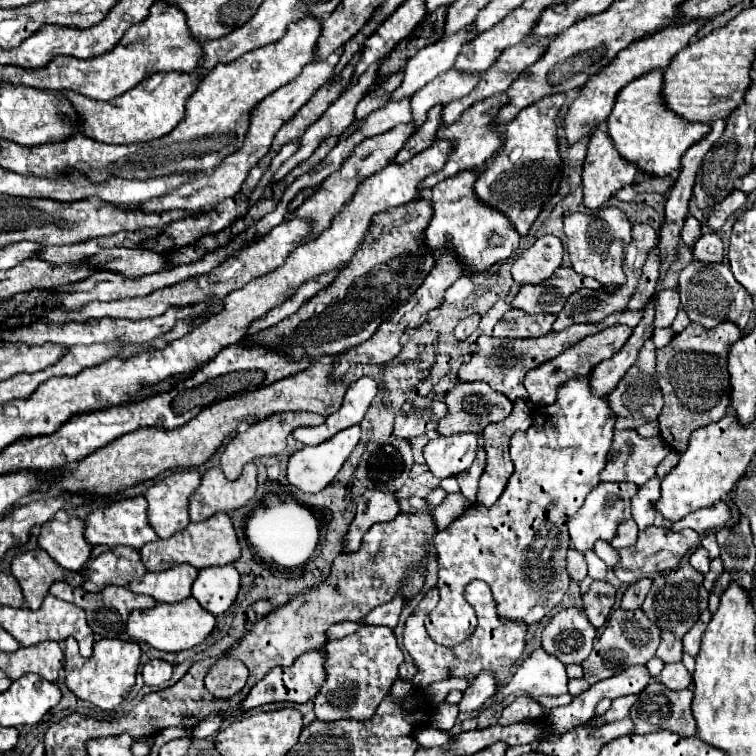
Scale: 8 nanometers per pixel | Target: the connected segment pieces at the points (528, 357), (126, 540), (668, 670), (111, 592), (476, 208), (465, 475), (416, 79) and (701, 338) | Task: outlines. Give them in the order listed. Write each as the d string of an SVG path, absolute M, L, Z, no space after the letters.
M624 310L620 314L612 314L608 316L606 320L602 322L596 322L596 324L572 324L568 330L562 330L562 332L548 332L548 336L542 336L542 338L518 338L518 340L508 340L508 338L494 338L494 336L478 336L476 340L476 350L470 354L470 358L460 366L458 374L456 374L456 380L460 384L466 384L466 382L486 382L490 384L490 388L494 388L496 392L502 392L506 398L510 400L516 400L516 398L524 398L528 400L530 404L530 398L528 398L528 392L526 388L522 386L522 380L524 380L524 374L558 356L564 348L570 348L572 344L580 342L582 338L590 336L590 334L596 334L604 328L610 328L610 326L616 326L616 324L628 324L630 328L634 328L642 318L642 310L640 312L630 312L630 310Z
M134 496L134 498L122 498L112 504L100 506L92 510L84 522L84 538L88 544L106 544L106 546L132 546L132 548L142 548L144 544L156 540L156 532L148 524L146 518L146 502L144 496Z
M682 662L666 664L660 672L660 682L670 690L684 690L690 686L690 674L686 672Z
M54 582L50 586L50 594L56 596L56 598L60 598L60 600L66 600L66 602L72 602L72 604L80 606L86 612L88 626L94 632L102 634L104 638L118 638L118 636L122 636L124 634L124 624L128 620L128 614L134 608L152 608L156 604L156 600L152 600L150 596L146 596L146 594L134 594L126 586L110 586L110 588L104 588L98 594L92 594L92 592L86 592L80 586L70 586L68 582Z
M460 172L460 176L452 176L432 188L434 214L428 228L424 230L422 244L434 254L450 248L464 270L480 274L494 262L508 258L518 248L520 236L512 224L508 224L508 218L502 212L496 212L478 202L472 190L472 180L476 180L476 172Z
M480 448L474 464L472 464L466 472L460 472L460 474L456 476L456 480L458 480L458 484L460 484L460 490L462 490L462 494L464 494L468 500L474 500L474 498L476 498L478 480L480 480L482 472L484 472L484 466L486 466L486 454L484 454L484 450Z
M460 30L456 32L456 36L452 36L452 40L440 40L436 44L422 48L414 58L408 60L404 68L404 80L392 92L390 100L394 102L394 100L412 96L416 90L420 90L424 84L434 80L438 74L450 70L460 48L468 44L468 40L472 38L474 38L472 34L468 34L466 30Z
M732 322L718 324L712 330L700 328L698 324L688 324L672 342L656 352L656 372L658 384L664 394L664 408L658 416L660 438L674 450L686 452L688 438L694 430L704 428L720 420L728 410L728 370L726 356L728 348L742 338L740 328Z

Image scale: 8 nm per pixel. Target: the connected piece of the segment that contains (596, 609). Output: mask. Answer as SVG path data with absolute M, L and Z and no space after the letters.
M592 582L588 594L582 598L584 600L584 612L596 628L604 626L612 606L614 606L614 596L616 596L616 590L612 584Z

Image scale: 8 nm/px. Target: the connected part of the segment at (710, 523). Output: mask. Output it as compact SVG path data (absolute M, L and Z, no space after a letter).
M718 500L716 504L712 504L710 508L702 508L700 512L692 512L688 516L684 516L684 520L676 522L676 524L668 524L668 520L664 520L662 524L672 528L672 530L684 530L684 528L692 528L696 532L708 532L708 530L720 530L726 528L730 524L730 506L724 500Z

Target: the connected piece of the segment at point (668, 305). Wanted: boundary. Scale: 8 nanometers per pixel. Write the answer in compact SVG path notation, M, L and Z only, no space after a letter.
M662 290L656 294L656 320L654 328L668 328L678 312L680 298L676 290Z

